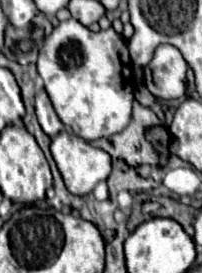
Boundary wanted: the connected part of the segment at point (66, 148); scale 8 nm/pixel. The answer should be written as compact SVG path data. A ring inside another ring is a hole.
M69 131L53 137L51 155L67 189L79 197L91 193L111 173L111 157Z

